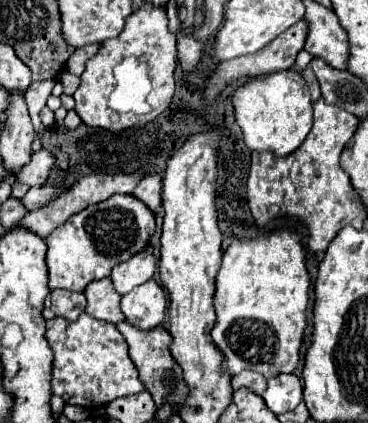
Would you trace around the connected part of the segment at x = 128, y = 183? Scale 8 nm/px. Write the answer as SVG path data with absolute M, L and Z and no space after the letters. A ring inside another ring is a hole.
M105 173L85 175L85 177L81 177L75 185L71 185L69 189L65 189L59 197L55 197L49 205L41 207L41 209L37 209L37 211L31 211L29 215L25 215L25 217L17 223L17 227L23 227L23 229L27 229L27 231L33 231L35 235L39 235L39 237L45 239L55 227L63 225L69 217L73 217L75 213L83 211L85 207L95 205L95 203L99 203L99 201L105 201L105 199L109 199L109 197L115 195L115 193L131 193L133 187L139 183L139 179L141 179L141 175L105 175Z

